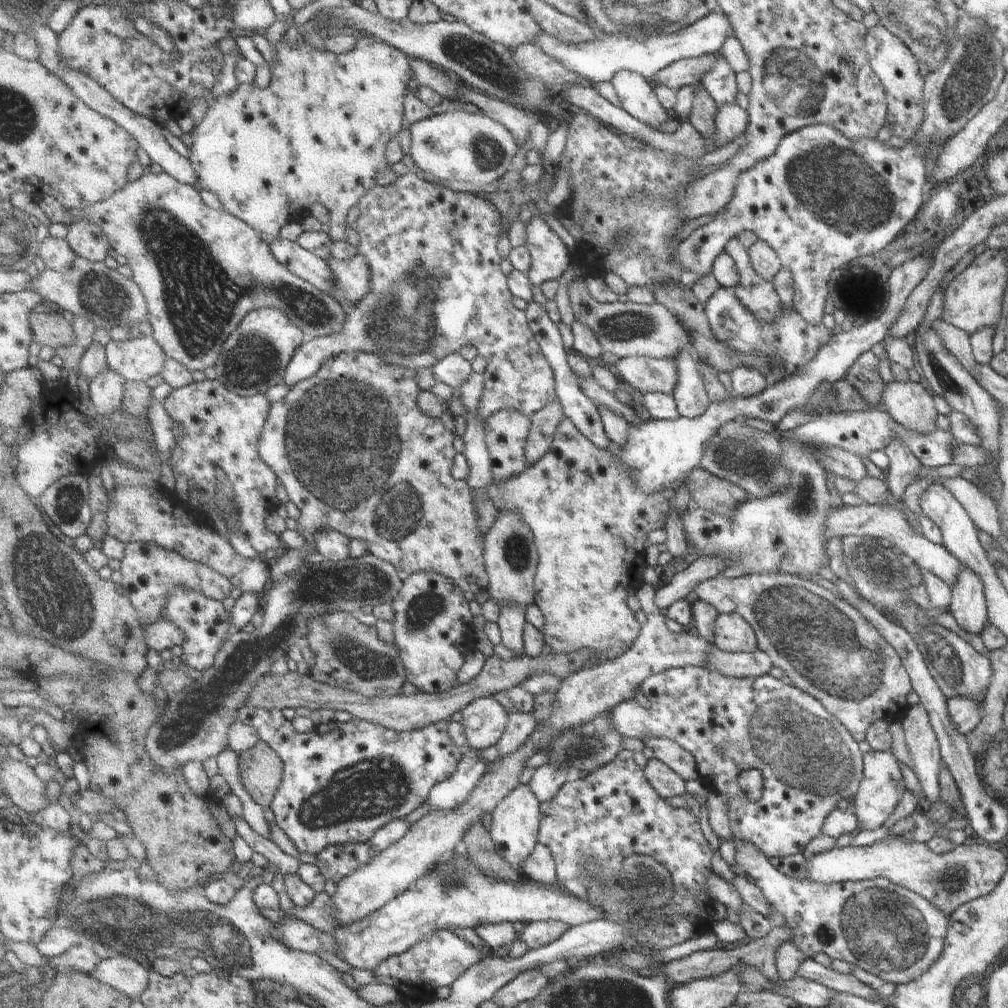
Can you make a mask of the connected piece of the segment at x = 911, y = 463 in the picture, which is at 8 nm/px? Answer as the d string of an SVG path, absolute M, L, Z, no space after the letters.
M891 440L882 450L888 458L886 473L886 486L893 498L902 500L905 487L919 474L920 462L913 456L901 440Z

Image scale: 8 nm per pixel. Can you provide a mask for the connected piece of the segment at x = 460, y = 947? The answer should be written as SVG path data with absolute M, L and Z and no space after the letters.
M443 930L421 940L407 952L389 957L372 973L377 983L391 986L402 998L423 1004L427 998L435 996L438 988L453 985L483 958L483 952L477 946L459 938L455 932Z

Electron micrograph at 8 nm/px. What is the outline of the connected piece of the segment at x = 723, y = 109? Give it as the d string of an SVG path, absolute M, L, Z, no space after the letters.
M725 104L716 106L715 132L709 138L702 138L703 152L711 151L735 140L746 129L746 112L737 104Z

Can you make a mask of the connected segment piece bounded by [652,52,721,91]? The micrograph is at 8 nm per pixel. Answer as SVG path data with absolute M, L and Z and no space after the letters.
M719 52L714 54L705 54L697 58L687 58L673 62L660 70L652 79L653 82L664 84L670 89L679 90L688 85L695 85L701 80L705 72L713 66L715 58L721 56Z

